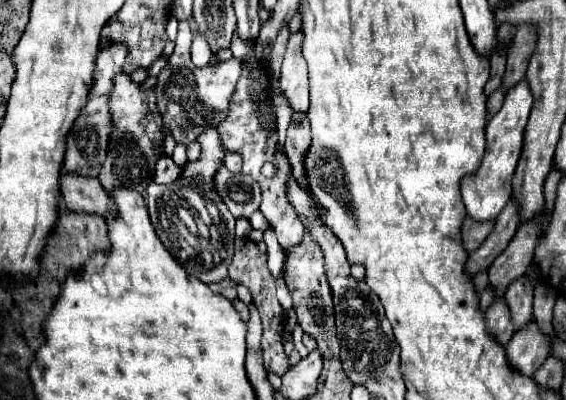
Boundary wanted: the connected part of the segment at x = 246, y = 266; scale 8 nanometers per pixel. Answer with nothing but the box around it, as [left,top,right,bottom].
[228,238,290,376]

